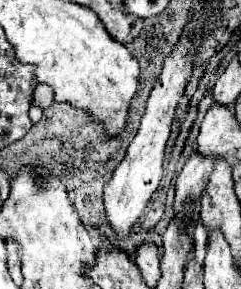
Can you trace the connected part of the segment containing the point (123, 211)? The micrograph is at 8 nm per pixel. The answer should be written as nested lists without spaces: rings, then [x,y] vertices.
[[[188,23],[184,27],[182,39],[178,41],[178,45],[174,47],[174,51],[166,57],[162,73],[148,97],[146,103],[146,111],[142,117],[142,123],[138,127],[136,137],[132,139],[122,163],[116,167],[112,179],[104,185],[104,207],[106,207],[106,215],[110,225],[114,227],[114,231],[118,233],[118,237],[126,237],[132,229],[132,225],[136,223],[136,219],[142,215],[142,211],[146,209],[152,193],[158,189],[160,179],[162,179],[162,163],[164,163],[164,147],[170,135],[170,125],[172,125],[172,117],[174,117],[174,109],[184,93],[184,87],[188,83],[188,77],[192,73],[192,61],[186,57],[186,53],[190,51],[190,41],[186,39],[190,31],[196,31],[196,23]]]

